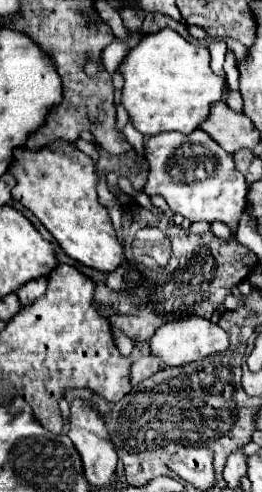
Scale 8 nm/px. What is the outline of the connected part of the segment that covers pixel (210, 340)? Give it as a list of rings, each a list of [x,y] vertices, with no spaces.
[[[189,315],[187,319],[181,319],[177,323],[167,323],[159,327],[159,331],[155,331],[155,335],[151,337],[151,353],[157,355],[165,367],[185,365],[185,363],[221,353],[227,347],[229,347],[229,335],[217,323],[197,315]]]

